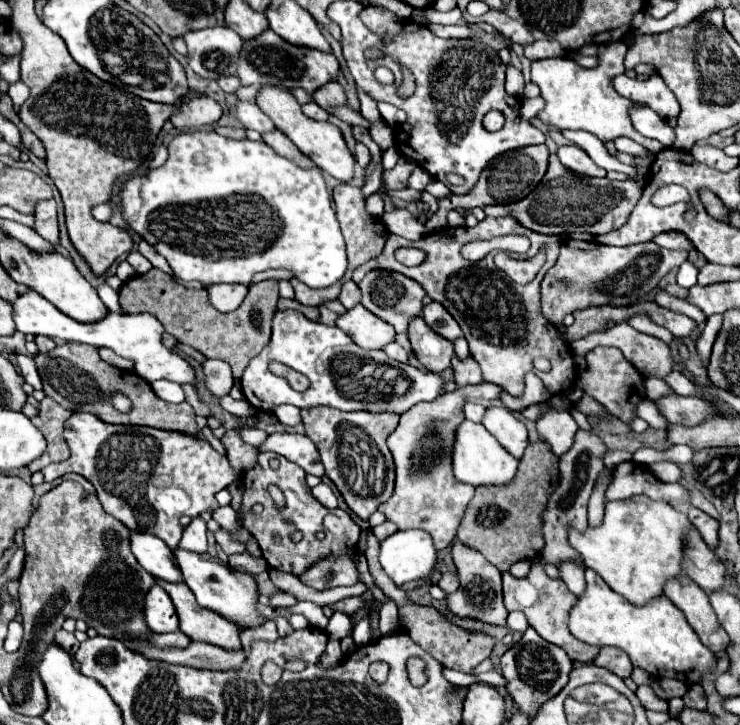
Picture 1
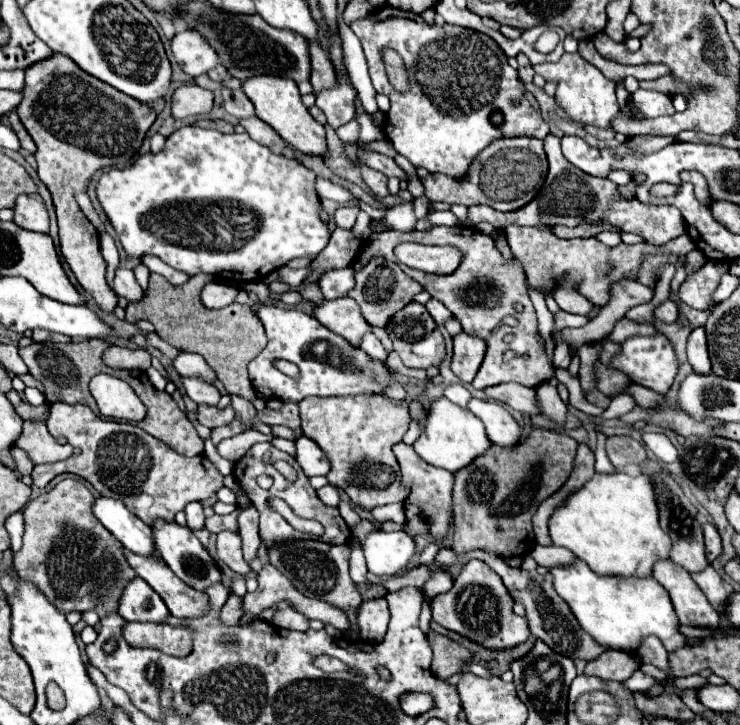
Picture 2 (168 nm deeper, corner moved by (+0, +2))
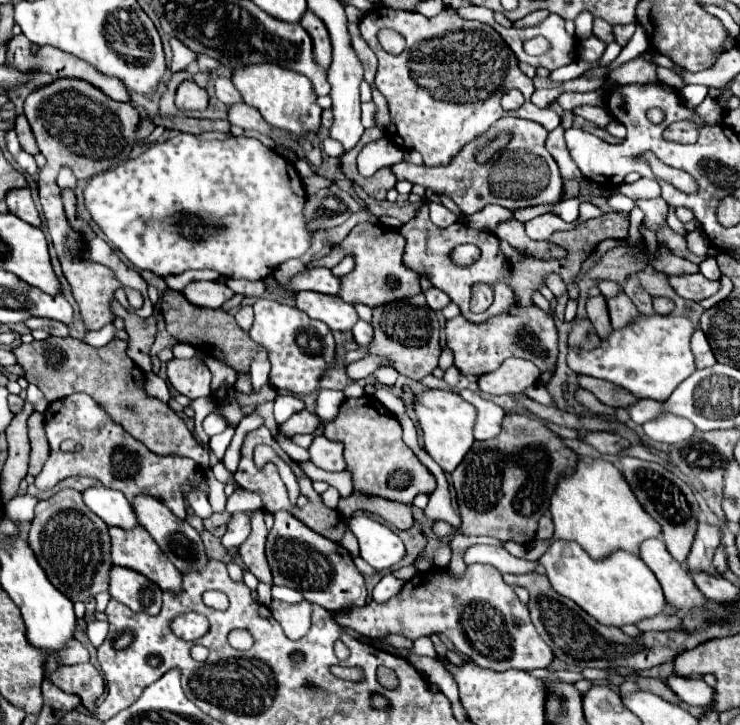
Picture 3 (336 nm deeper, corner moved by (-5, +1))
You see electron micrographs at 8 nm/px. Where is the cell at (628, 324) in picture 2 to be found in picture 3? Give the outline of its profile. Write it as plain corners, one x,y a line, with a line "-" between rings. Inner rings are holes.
621,293
615,299
607,299
607,305
609,305
609,317
611,317
613,329
623,329
631,321
637,321
639,317
637,307
631,303
631,299
625,293

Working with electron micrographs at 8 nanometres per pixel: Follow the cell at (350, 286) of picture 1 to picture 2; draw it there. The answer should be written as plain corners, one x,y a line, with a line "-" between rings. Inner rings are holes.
342,268
342,270
324,272
324,276
320,276
318,286
320,286
324,298
328,298
328,300
346,296
354,288
354,270
352,268

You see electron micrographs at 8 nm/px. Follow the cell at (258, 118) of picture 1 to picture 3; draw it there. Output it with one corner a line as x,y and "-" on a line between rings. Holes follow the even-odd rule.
223,77
215,79
215,93
217,93
217,99
225,105
235,105
235,103
243,101
243,97
235,89
235,85
229,79
223,79

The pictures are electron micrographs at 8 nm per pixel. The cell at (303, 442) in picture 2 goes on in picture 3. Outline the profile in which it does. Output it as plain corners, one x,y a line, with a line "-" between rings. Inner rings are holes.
319,435
313,439
309,447
311,461
325,471
343,471
345,461
343,461
343,445
337,441
329,441
327,437

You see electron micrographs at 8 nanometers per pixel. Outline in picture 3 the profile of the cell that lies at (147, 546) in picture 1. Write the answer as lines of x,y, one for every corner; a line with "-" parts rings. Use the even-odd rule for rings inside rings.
91,487
83,493
87,507
101,517
109,527
119,527
123,531
131,531
139,527
137,515
131,503
125,499
121,491
113,491
107,487

